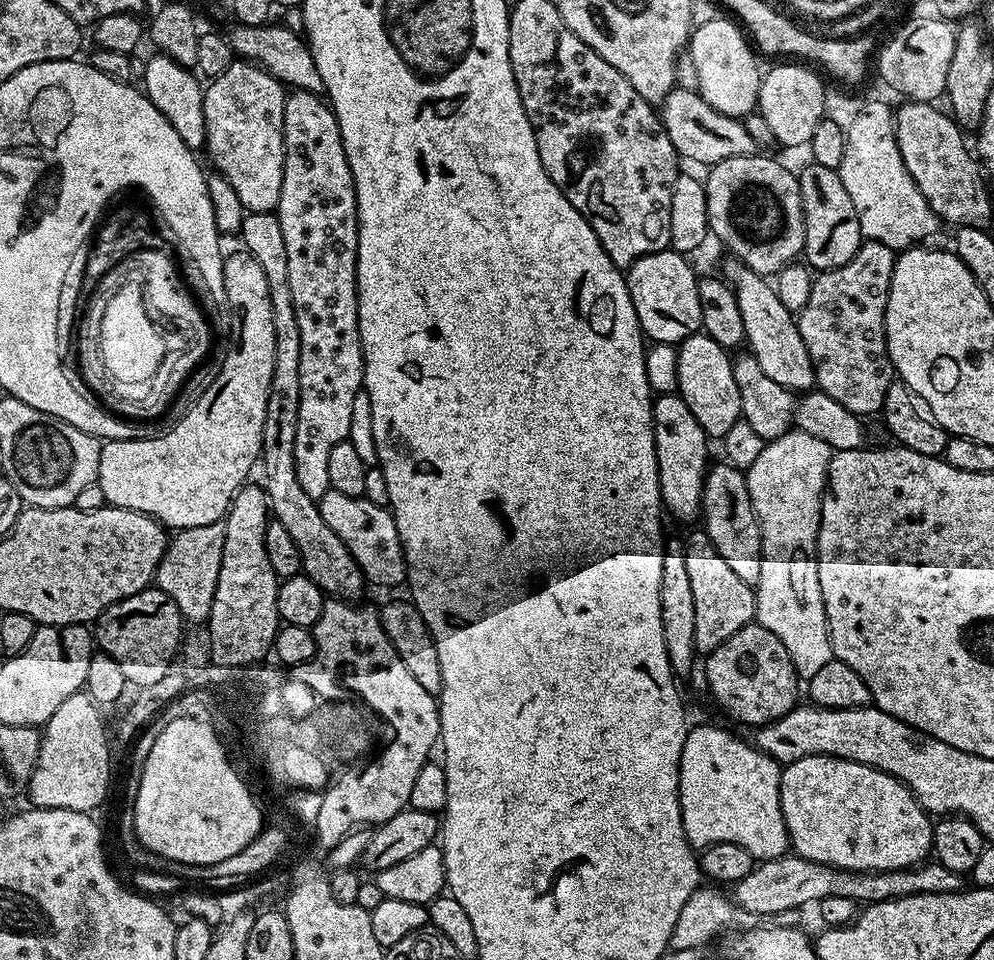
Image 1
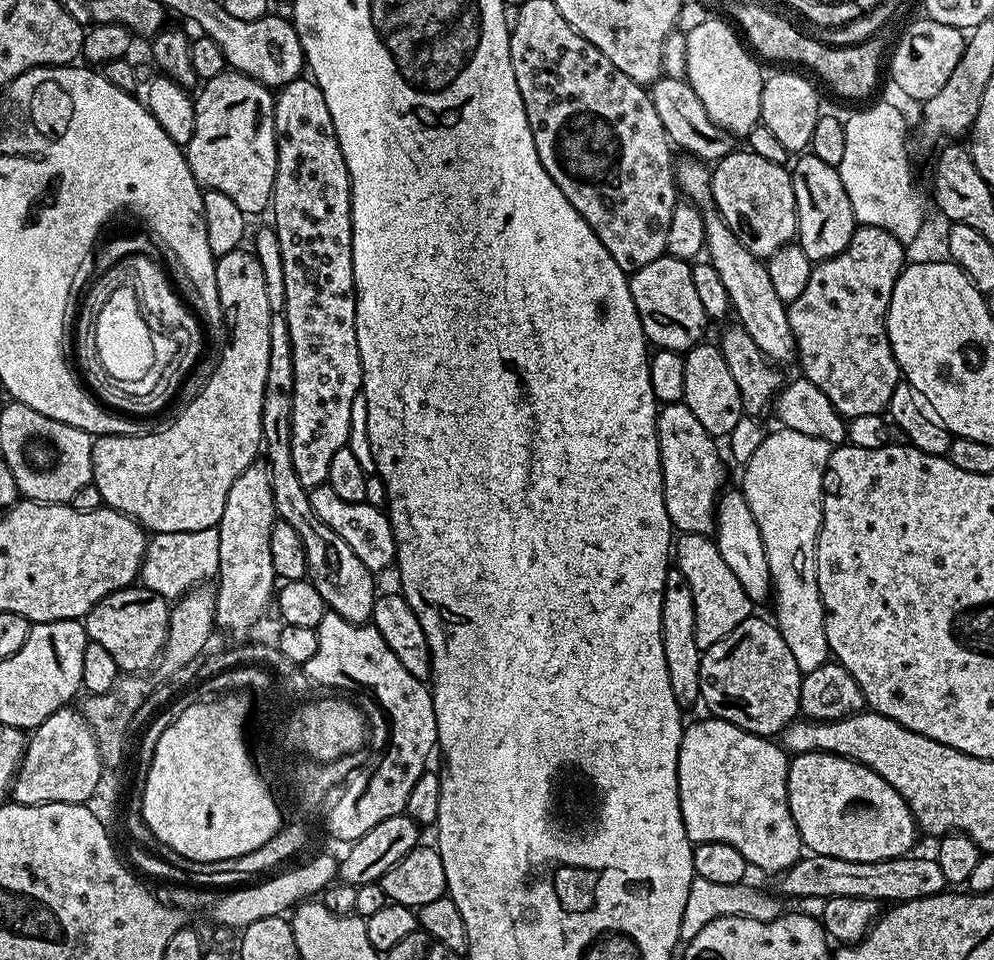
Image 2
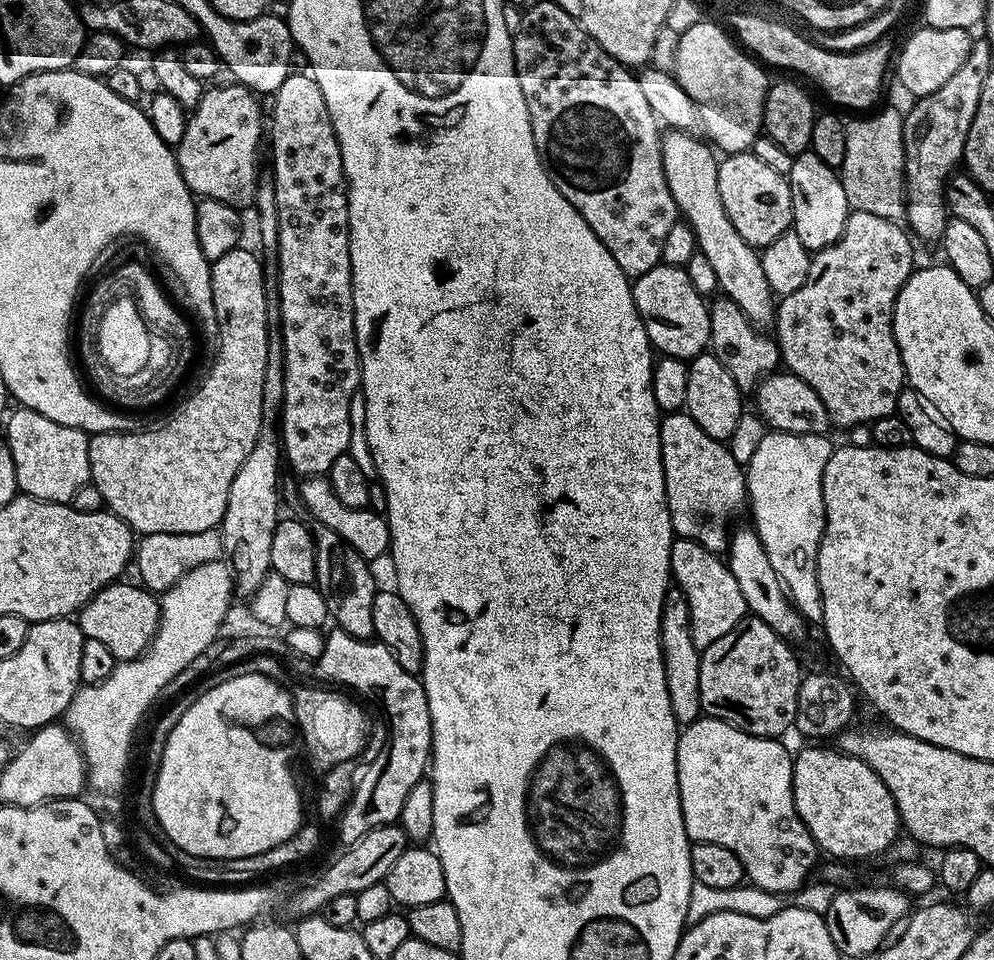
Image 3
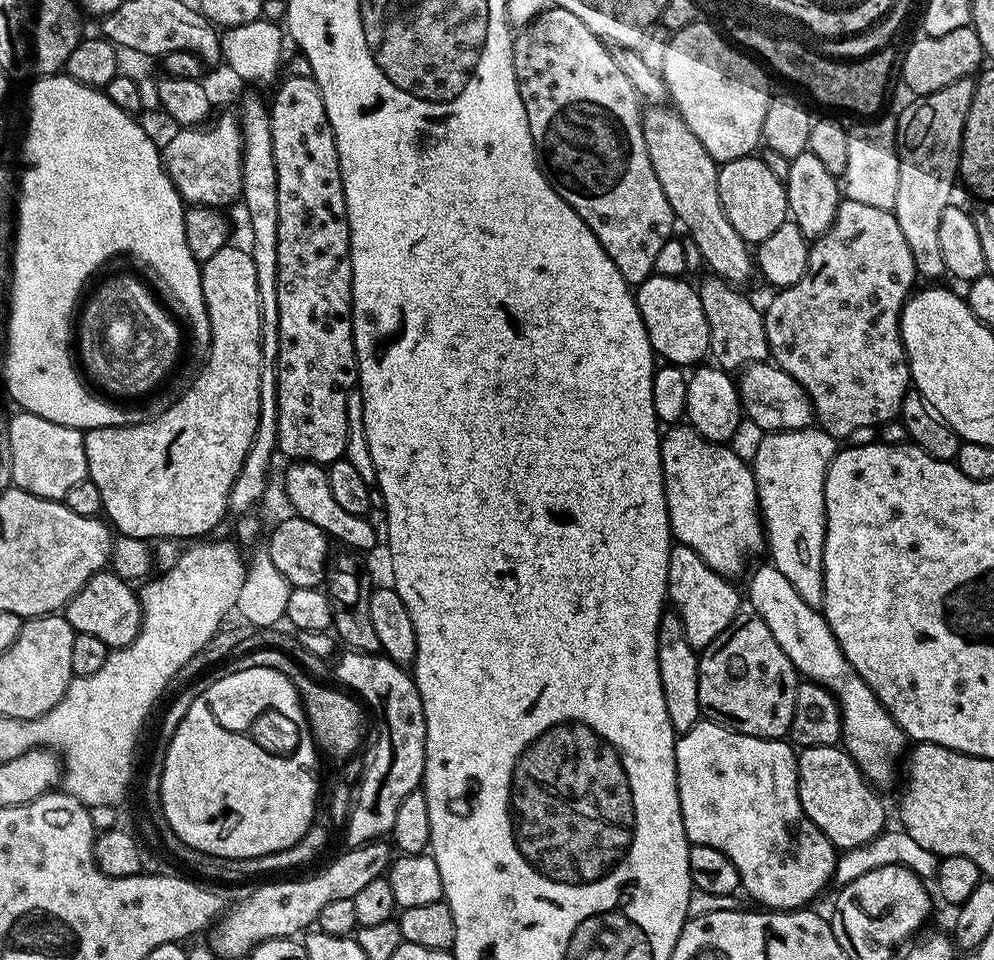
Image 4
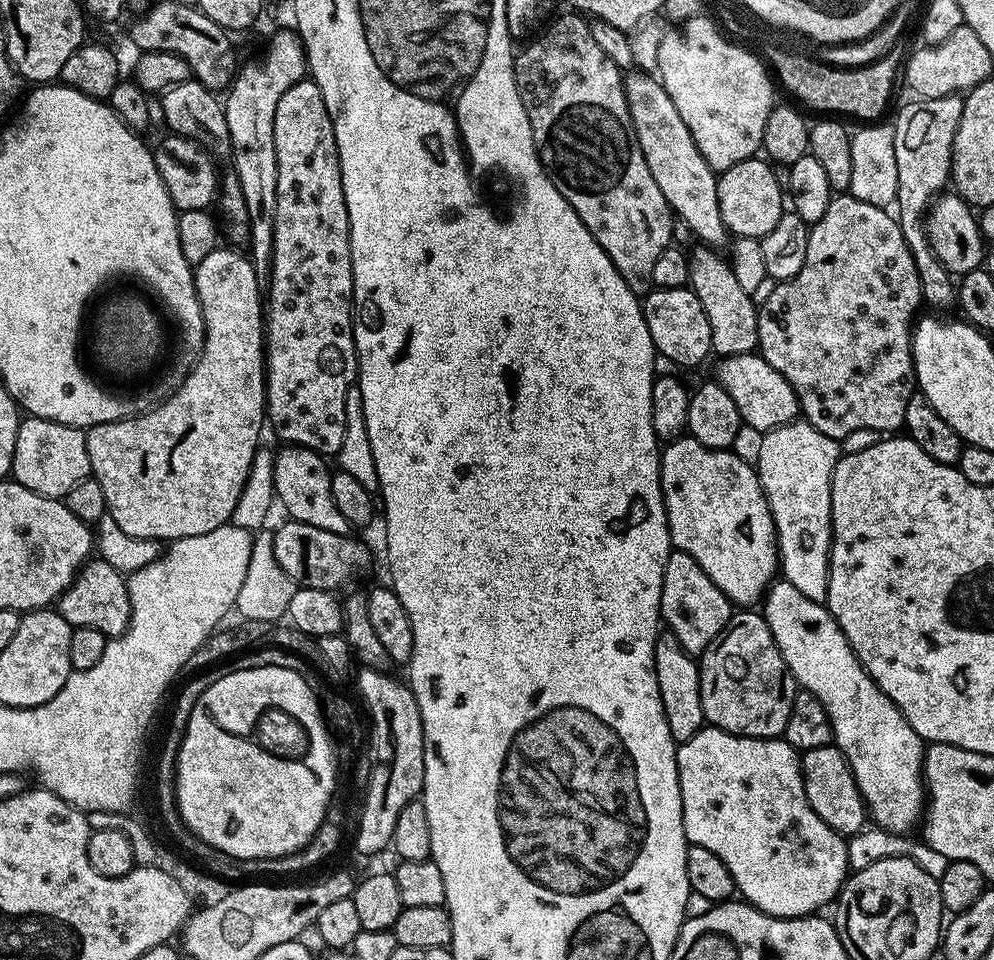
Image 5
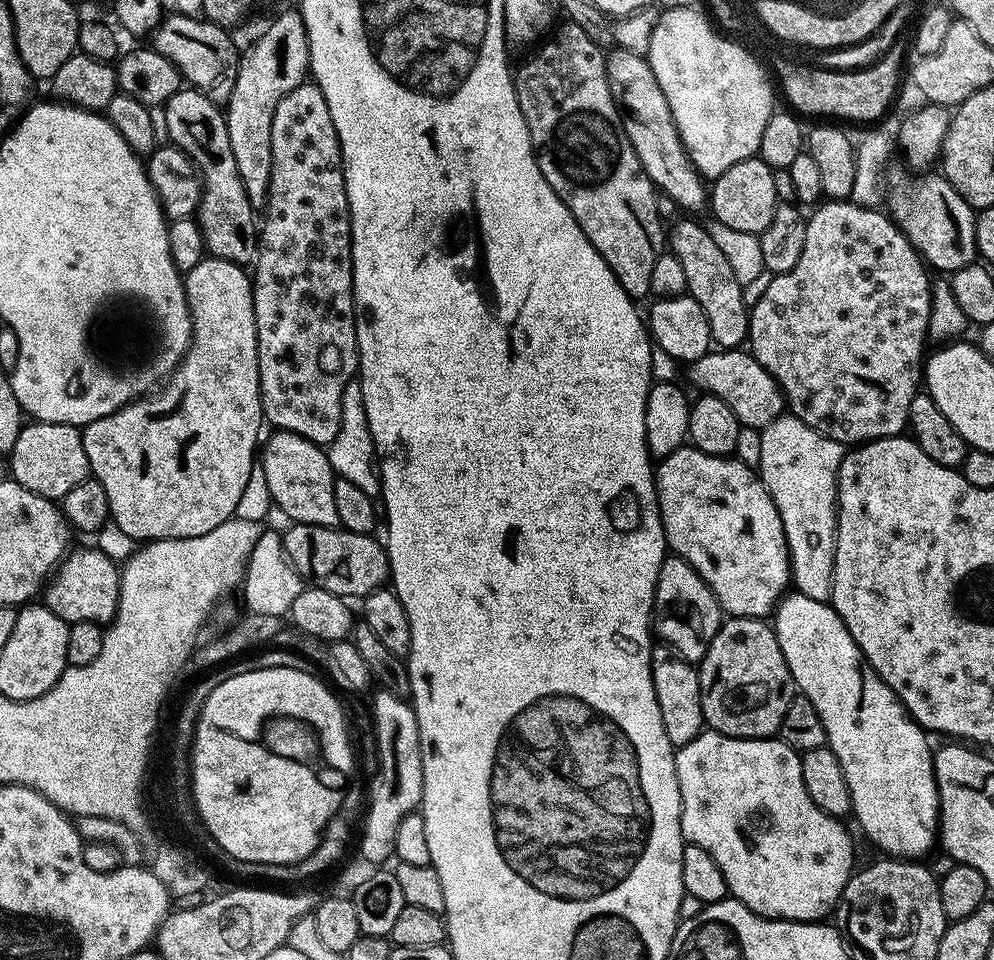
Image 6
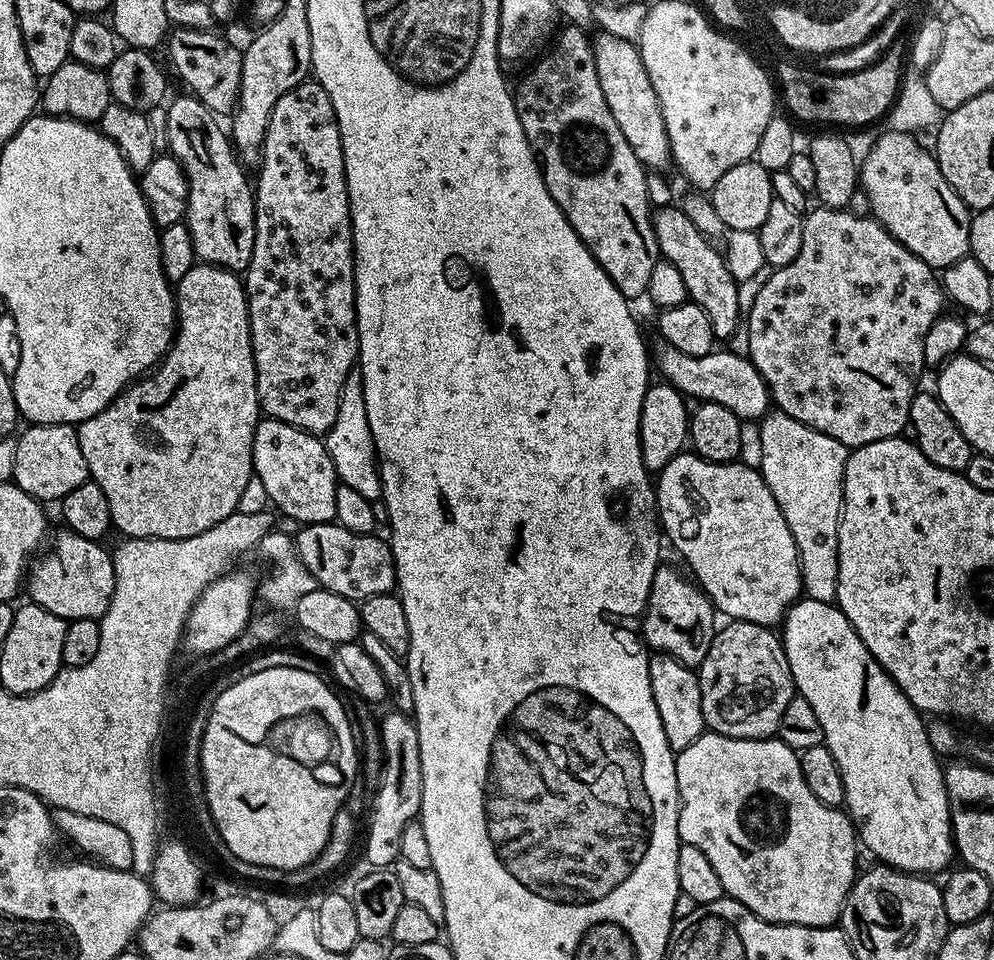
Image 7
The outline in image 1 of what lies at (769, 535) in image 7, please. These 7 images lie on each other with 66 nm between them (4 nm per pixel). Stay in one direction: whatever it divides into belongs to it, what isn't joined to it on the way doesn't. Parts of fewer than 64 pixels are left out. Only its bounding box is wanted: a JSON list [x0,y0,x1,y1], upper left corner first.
[652,394,710,520]

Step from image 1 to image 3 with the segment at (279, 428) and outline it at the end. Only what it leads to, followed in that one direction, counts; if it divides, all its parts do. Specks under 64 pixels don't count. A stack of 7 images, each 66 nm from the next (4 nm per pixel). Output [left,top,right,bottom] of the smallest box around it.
[314,527,378,640]

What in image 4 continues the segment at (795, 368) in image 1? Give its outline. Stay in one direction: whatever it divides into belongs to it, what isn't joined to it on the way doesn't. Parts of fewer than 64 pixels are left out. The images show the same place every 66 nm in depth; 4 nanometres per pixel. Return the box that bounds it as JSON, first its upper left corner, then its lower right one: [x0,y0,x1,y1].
[642,106,754,286]

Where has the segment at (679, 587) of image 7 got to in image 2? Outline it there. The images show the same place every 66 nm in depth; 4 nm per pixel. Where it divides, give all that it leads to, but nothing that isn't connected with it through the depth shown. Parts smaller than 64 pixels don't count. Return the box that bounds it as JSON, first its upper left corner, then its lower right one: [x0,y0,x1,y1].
[674,532,754,650]

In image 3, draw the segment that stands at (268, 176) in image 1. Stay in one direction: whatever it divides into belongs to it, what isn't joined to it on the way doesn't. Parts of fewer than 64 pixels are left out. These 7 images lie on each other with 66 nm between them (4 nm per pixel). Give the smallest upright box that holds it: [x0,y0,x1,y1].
[175,82,266,210]

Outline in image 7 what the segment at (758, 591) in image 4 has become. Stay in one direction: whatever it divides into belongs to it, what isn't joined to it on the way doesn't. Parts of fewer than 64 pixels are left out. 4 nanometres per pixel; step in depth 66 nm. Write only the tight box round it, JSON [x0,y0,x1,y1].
[782,598,957,874]

